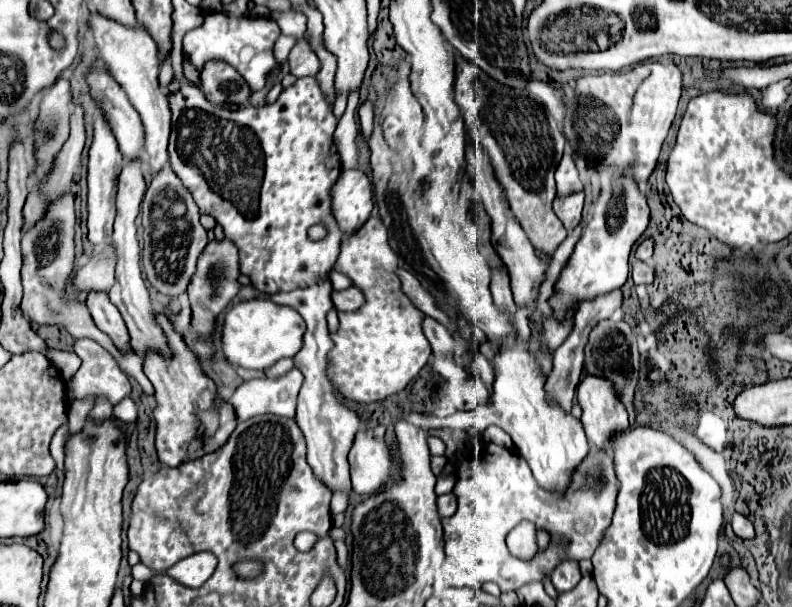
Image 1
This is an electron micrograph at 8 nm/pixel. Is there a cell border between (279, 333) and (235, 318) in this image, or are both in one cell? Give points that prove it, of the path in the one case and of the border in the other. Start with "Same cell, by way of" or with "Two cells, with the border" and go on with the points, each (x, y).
Same cell, by way of (267, 329), (243, 324)

